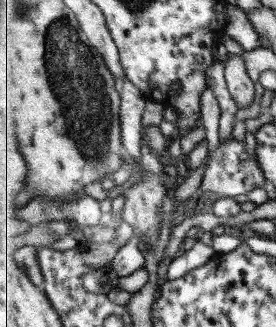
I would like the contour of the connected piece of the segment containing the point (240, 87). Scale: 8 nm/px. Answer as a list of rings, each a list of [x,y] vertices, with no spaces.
[[[227,54],[224,62],[224,77],[231,95],[239,104],[239,109],[250,108],[256,98],[254,80],[248,72],[244,57]]]

